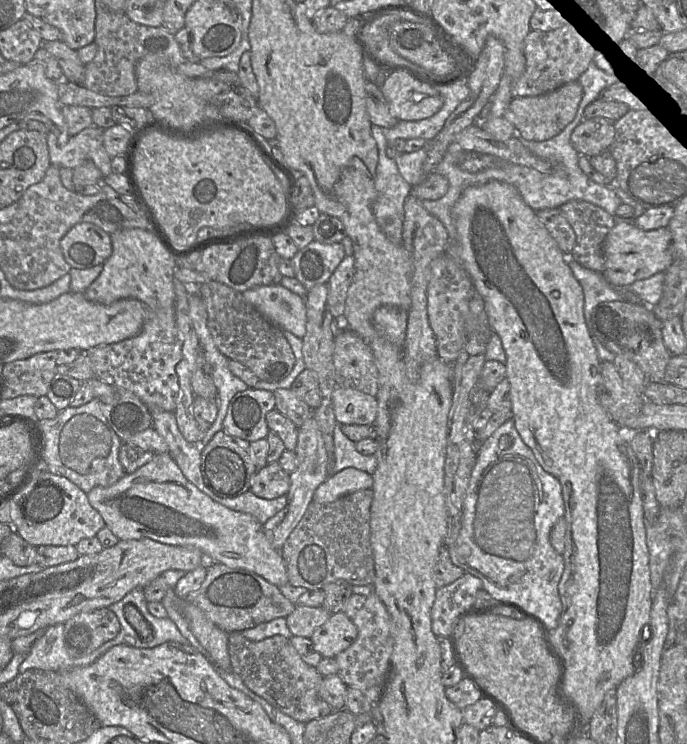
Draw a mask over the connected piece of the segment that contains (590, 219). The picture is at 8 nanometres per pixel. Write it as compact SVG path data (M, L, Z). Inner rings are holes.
M581 200L564 203L559 209L576 236L571 254L566 255L583 267L602 273L605 268L603 243L615 225L613 217L604 209Z

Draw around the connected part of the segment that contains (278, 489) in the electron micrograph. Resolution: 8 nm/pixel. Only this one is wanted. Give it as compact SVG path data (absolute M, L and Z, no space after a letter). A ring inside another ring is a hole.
M278 461L259 469L251 478L250 490L259 498L272 500L287 495L290 489L290 475Z

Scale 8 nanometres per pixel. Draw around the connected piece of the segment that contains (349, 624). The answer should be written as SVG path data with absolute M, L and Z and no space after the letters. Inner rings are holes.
M344 612L331 614L329 619L311 636L316 652L324 658L335 658L357 639L358 629Z

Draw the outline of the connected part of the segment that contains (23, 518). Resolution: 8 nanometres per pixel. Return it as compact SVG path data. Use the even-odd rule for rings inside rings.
M48 471L31 476L12 499L12 527L34 547L75 546L82 539L95 537L105 526L84 491L67 478Z

